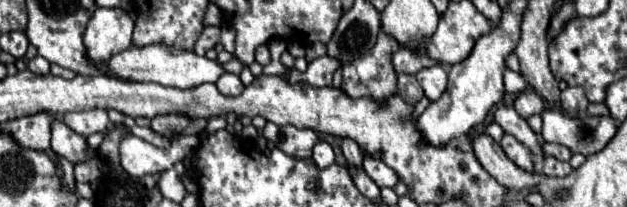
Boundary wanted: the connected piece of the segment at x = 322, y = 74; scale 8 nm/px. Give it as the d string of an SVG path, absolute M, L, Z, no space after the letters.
M324 55L324 57L318 57L318 59L314 59L310 65L308 65L308 71L304 71L304 73L298 73L296 69L292 69L292 71L288 71L288 75L290 75L290 79L292 79L292 83L296 83L296 81L308 81L312 87L330 87L332 85L332 75L334 75L334 71L336 69L340 69L342 65L340 65L340 61L338 59L334 59L334 57L330 57L330 55Z

